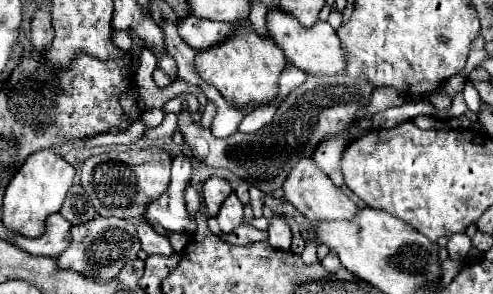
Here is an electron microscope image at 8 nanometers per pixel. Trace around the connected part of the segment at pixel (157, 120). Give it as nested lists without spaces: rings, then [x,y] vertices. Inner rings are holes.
[[[161,108],[145,110],[145,112],[141,114],[141,120],[145,122],[145,126],[147,126],[147,128],[157,128],[157,126],[163,122],[163,118],[165,118],[165,112],[163,112]]]

